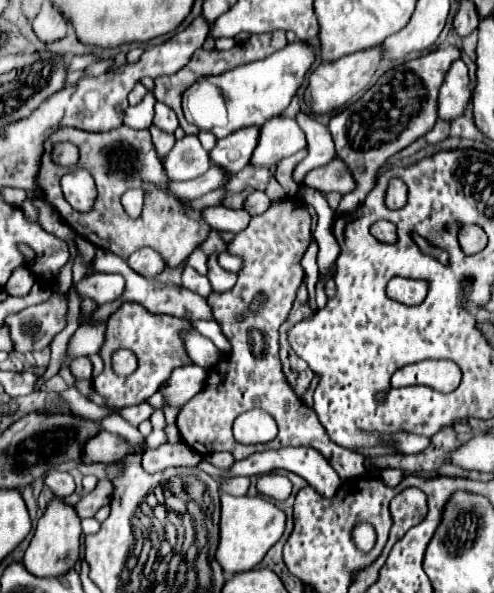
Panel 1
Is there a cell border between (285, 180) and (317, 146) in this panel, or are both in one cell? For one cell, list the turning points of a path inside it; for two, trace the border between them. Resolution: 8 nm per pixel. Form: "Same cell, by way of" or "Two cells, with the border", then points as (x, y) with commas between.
Two cells, with the border (302, 186), (295, 183), (293, 173), (296, 166), (307, 156), (307, 149)

